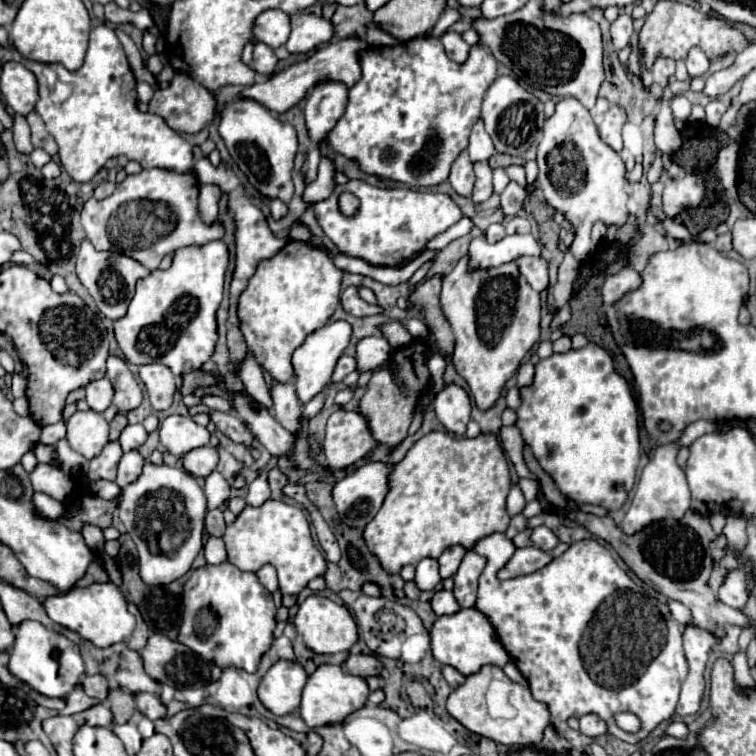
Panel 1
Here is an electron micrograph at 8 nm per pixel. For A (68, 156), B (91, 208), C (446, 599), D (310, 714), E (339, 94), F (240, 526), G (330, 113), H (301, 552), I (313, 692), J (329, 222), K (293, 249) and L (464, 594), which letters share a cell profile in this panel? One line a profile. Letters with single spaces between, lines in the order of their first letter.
A
B
C
D I
E G
F H
J
K
L

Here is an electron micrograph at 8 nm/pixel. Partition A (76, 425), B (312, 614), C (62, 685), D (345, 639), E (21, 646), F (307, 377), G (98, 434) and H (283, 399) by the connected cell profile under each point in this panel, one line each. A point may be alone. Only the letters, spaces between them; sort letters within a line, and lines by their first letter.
A G
B D
C E
F
H

